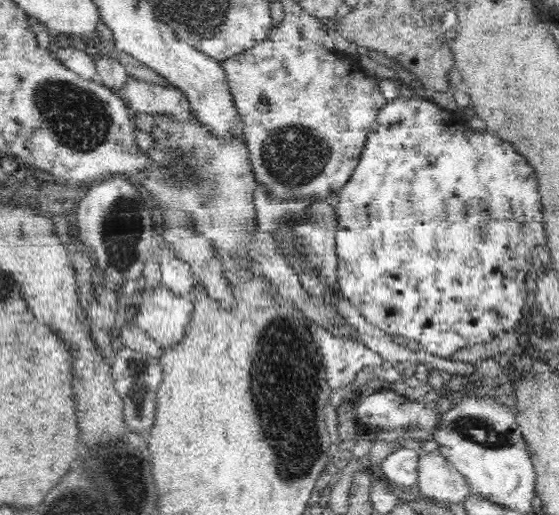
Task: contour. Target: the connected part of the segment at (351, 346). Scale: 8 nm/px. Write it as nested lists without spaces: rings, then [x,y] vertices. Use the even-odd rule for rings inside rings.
[[[308,320],[307,333],[318,350],[322,366],[326,368],[328,385],[332,389],[351,386],[358,371],[368,365],[380,365],[384,359],[362,341],[342,338]]]

